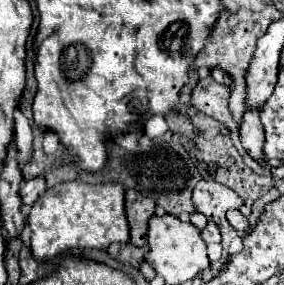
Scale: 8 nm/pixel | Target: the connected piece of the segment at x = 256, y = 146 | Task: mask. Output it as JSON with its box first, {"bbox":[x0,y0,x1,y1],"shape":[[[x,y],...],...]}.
{"bbox":[240,109,264,159],"shape":[[[246,109],[240,123],[240,143],[252,159],[264,159],[264,129],[258,115],[260,113],[250,113],[250,109]]]}

